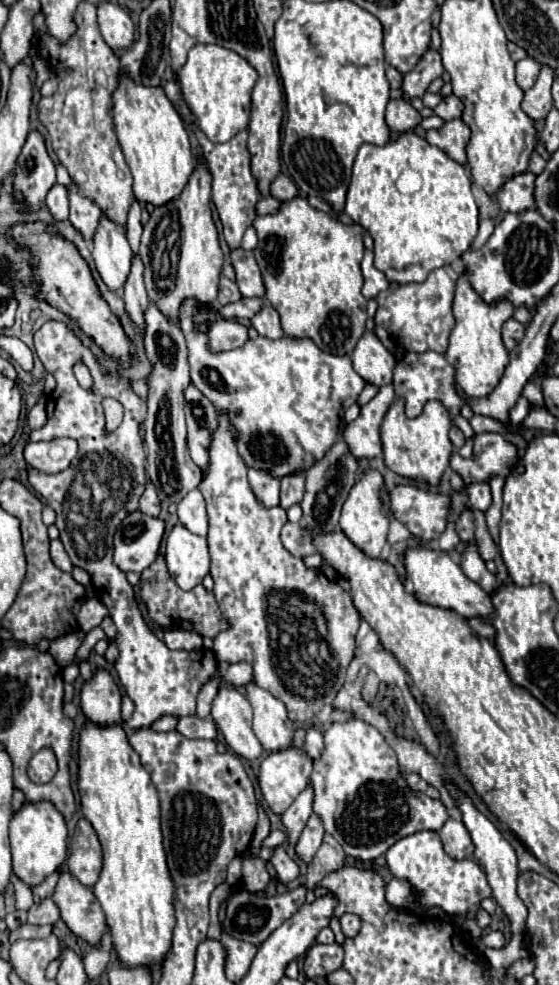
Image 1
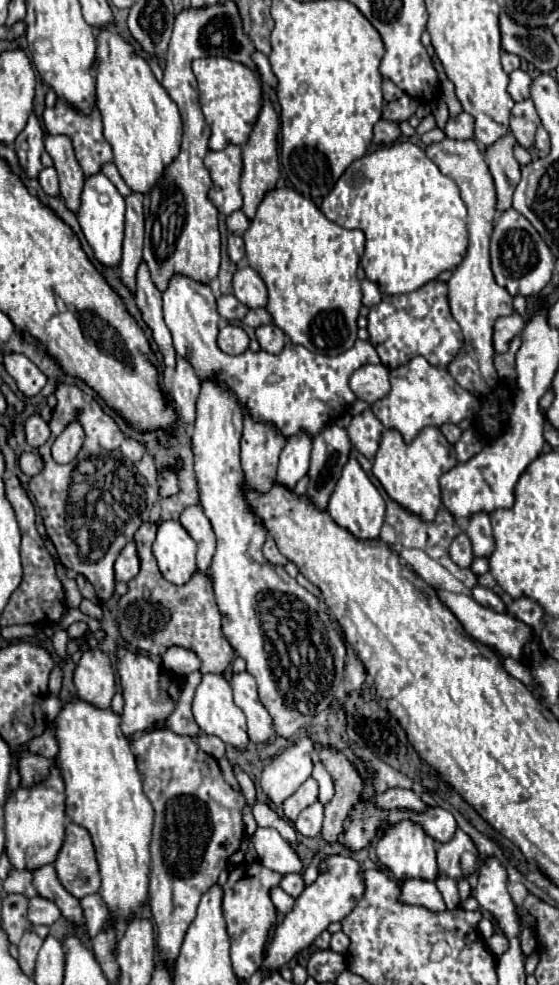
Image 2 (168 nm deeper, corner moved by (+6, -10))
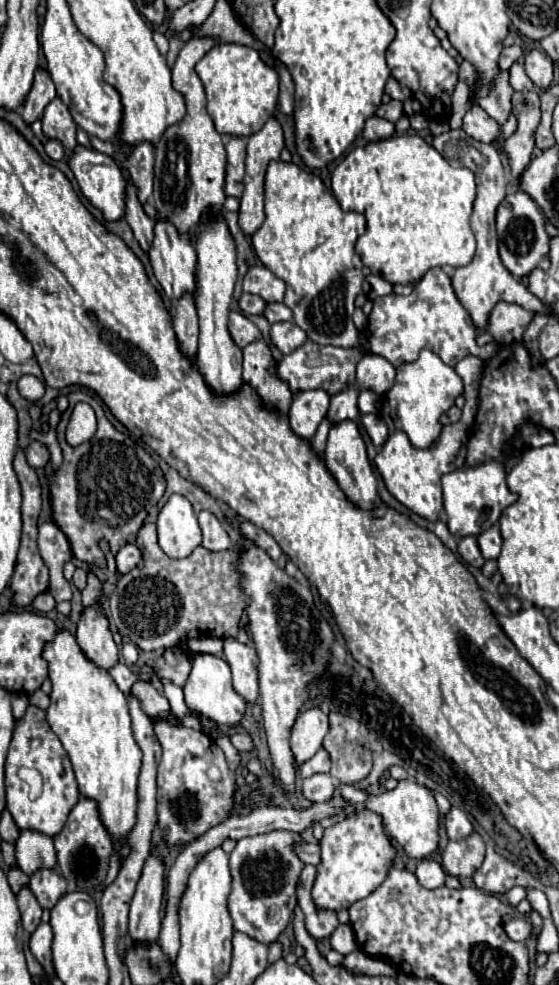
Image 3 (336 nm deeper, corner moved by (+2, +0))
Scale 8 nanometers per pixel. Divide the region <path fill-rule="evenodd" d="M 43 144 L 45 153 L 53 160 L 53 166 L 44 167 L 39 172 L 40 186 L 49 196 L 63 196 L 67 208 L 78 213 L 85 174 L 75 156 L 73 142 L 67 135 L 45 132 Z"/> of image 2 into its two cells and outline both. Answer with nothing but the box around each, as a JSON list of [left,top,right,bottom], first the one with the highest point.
[[43,132,85,213],[38,166,60,195]]

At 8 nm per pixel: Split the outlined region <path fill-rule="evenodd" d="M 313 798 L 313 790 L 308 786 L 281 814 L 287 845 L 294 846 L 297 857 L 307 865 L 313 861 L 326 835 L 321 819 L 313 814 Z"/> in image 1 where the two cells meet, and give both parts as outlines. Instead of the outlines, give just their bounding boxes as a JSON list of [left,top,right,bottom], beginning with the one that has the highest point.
[[281,786,313,847],[294,814,326,865]]

